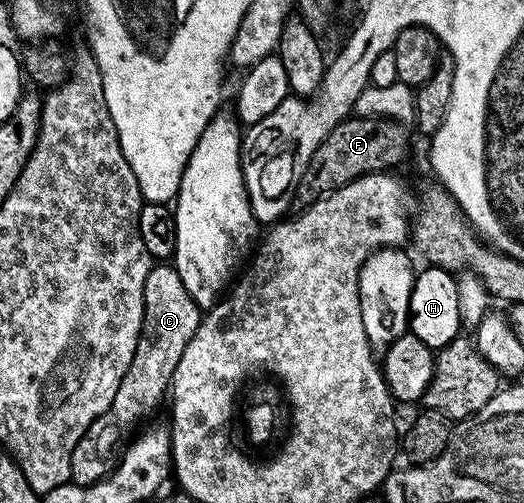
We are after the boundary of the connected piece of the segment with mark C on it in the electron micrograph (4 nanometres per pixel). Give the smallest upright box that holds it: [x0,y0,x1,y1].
[70,262,202,484]

